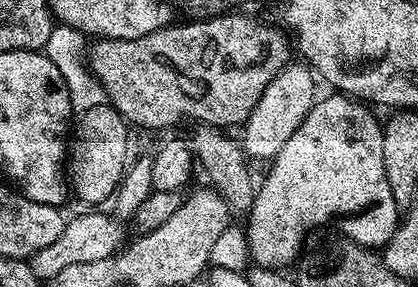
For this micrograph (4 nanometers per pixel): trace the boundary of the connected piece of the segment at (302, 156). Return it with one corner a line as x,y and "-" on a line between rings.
347,95
321,96
302,119
298,131
286,139
282,151
267,166
264,182
259,182
252,210
246,215
248,252
255,264
267,269
283,270
297,260
300,248
311,229
319,225
333,225
337,234
349,237
366,249
379,250
387,245
398,224
398,210
390,182
386,179
386,163
382,163
381,118
376,118
365,102

